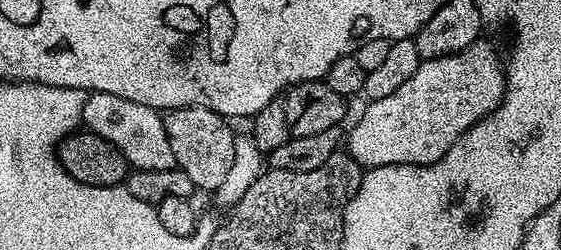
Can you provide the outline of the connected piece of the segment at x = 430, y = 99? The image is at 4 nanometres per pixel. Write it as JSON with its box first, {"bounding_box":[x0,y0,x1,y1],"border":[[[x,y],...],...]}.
{"bounding_box":[347,38,505,170],"border":[[[485,38],[477,40],[469,48],[449,57],[434,60],[422,59],[419,70],[387,98],[370,100],[364,106],[361,117],[349,128],[347,151],[362,169],[368,170],[392,164],[434,164],[478,120],[489,116],[498,106],[505,93],[505,64],[497,57],[497,52],[489,48]]]}

